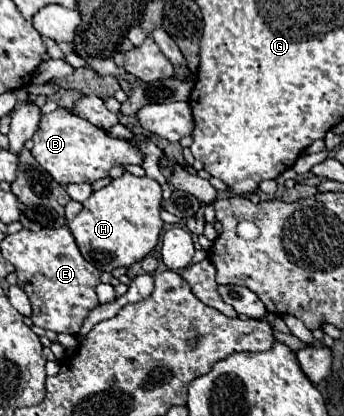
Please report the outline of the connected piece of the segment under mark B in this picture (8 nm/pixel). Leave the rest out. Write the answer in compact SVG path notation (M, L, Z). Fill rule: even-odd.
M59 107L57 111L43 115L39 129L33 135L33 157L43 169L59 183L93 183L101 177L107 177L113 165L135 163L141 165L143 157L137 149L129 147L125 139L113 139L103 129L91 125L89 121L73 115L71 111Z

